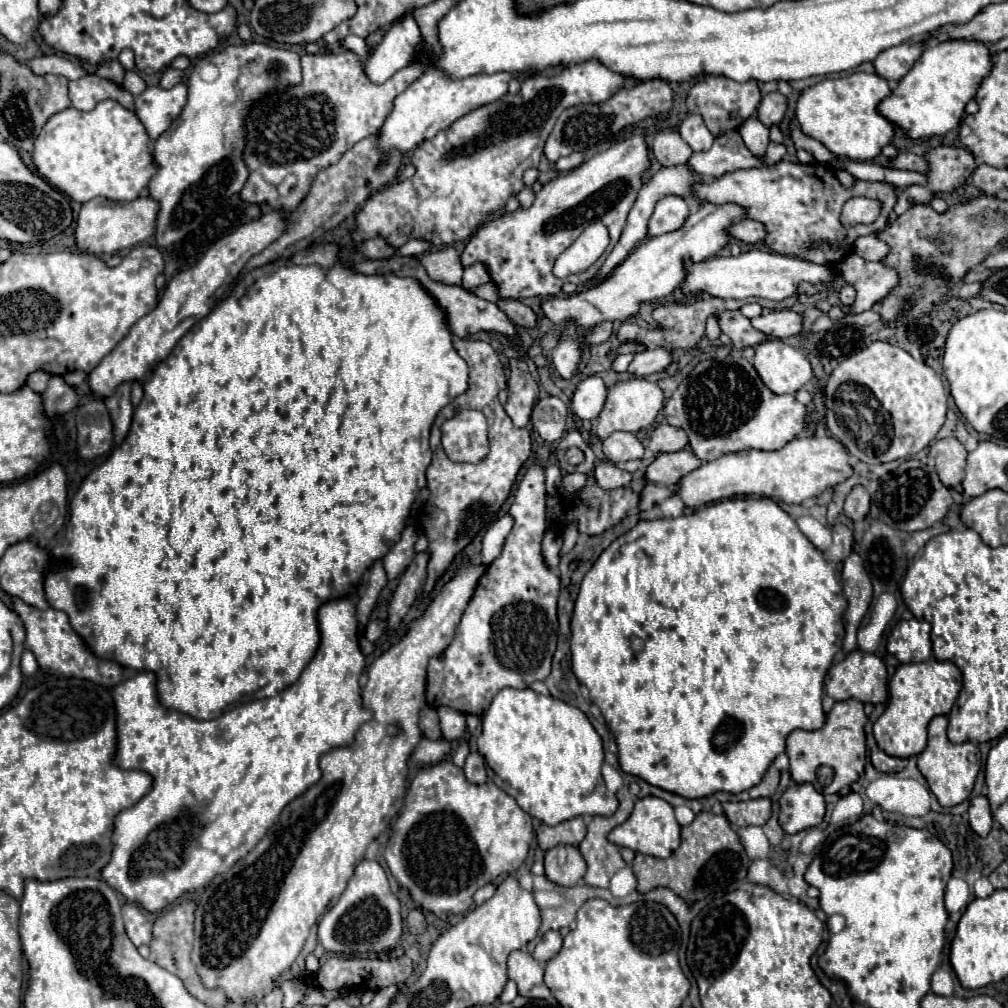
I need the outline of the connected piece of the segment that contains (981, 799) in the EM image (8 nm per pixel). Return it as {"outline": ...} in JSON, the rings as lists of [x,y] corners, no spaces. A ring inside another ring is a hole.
{"outline":[[[976,796],[970,800],[970,808],[968,808],[968,822],[972,826],[972,830],[978,836],[986,836],[992,828],[992,814],[990,814],[990,806],[986,796]]]}

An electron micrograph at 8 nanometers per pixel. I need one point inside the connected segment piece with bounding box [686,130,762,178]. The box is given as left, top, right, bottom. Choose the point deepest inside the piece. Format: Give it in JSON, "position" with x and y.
{"position":[728,152]}

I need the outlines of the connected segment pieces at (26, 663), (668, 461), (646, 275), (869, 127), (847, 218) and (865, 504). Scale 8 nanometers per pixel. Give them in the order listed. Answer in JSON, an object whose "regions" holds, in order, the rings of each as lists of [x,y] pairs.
{"regions":[[[[24,650],[22,654],[22,674],[24,676],[32,676],[34,674],[34,668],[36,668],[36,658],[30,650]]],[[[686,450],[672,454],[658,454],[652,464],[648,464],[644,478],[658,486],[674,486],[684,474],[700,466],[700,460]]],[[[702,202],[698,206],[698,212],[690,214],[680,230],[644,240],[602,282],[590,286],[588,290],[566,296],[566,298],[554,296],[554,298],[546,300],[542,306],[546,318],[550,318],[556,326],[566,320],[574,320],[586,332],[606,320],[624,322],[624,320],[632,318],[634,314],[638,314],[640,304],[654,302],[658,298],[668,296],[684,280],[684,268],[682,268],[684,258],[690,256],[692,260],[700,262],[704,258],[716,256],[730,240],[724,234],[724,228],[742,216],[744,216],[744,210],[736,204],[716,206],[716,204]]],[[[854,72],[842,78],[826,78],[806,90],[802,90],[798,102],[796,102],[796,120],[802,128],[802,132],[810,138],[820,140],[832,154],[840,158],[850,158],[850,160],[872,160],[880,154],[882,146],[890,144],[894,136],[894,126],[882,118],[876,110],[878,102],[890,94],[888,82],[878,76],[878,74],[866,74],[866,72]]],[[[854,196],[842,208],[842,224],[850,226],[856,222],[854,216],[878,216],[878,212],[880,212],[880,202],[862,198],[862,196]]],[[[854,486],[852,492],[846,496],[846,502],[844,502],[844,514],[850,518],[850,520],[864,520],[866,514],[870,510],[870,494],[864,486]]]]}

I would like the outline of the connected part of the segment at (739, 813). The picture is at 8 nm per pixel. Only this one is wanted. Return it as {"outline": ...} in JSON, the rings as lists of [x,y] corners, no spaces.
{"outline":[[[756,798],[748,802],[726,802],[724,814],[730,820],[732,826],[744,828],[744,826],[764,826],[770,818],[770,800],[768,798]]]}

